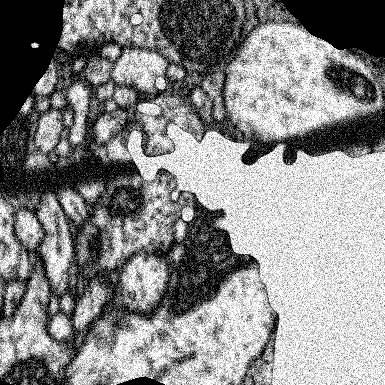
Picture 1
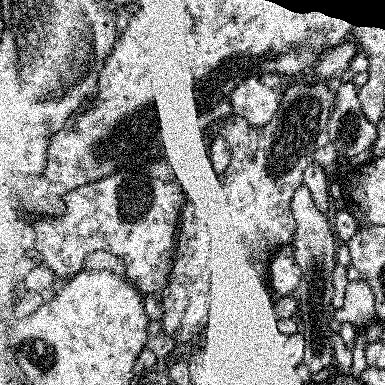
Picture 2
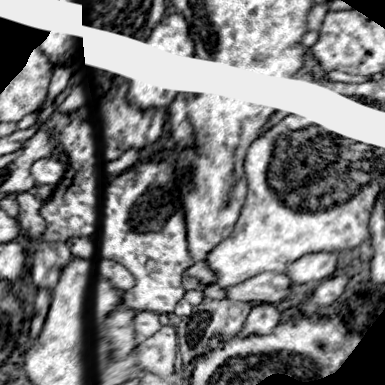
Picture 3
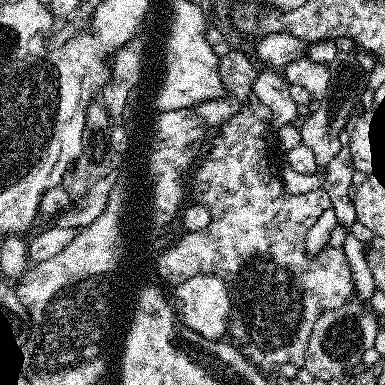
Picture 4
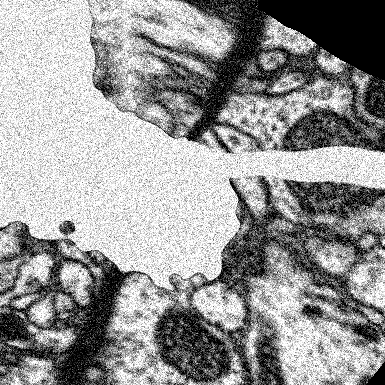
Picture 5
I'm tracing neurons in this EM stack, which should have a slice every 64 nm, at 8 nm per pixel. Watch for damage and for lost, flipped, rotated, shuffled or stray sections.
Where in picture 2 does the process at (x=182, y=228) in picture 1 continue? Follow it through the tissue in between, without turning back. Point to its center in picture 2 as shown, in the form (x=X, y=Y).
(x=220, y=155)

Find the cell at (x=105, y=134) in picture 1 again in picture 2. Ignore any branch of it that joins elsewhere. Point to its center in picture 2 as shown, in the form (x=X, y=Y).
(x=284, y=308)

